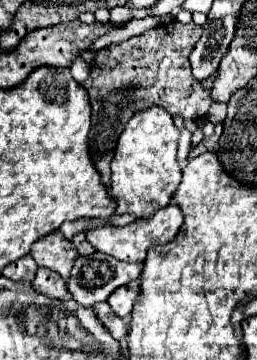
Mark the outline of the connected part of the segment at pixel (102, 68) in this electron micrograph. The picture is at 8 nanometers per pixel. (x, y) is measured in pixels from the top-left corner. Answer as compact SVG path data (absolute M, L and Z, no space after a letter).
M178 21L148 29L124 43L110 45L94 55L94 67L90 69L84 89L90 95L92 105L92 129L88 135L88 151L92 163L100 173L106 191L110 193L110 161L114 157L116 139L124 131L128 117L148 109L152 105L164 107L170 115L180 115L184 119L200 119L208 113L212 105L210 87L214 77L204 83L196 81L190 71L190 53L200 39L202 27L196 23L182 25Z

